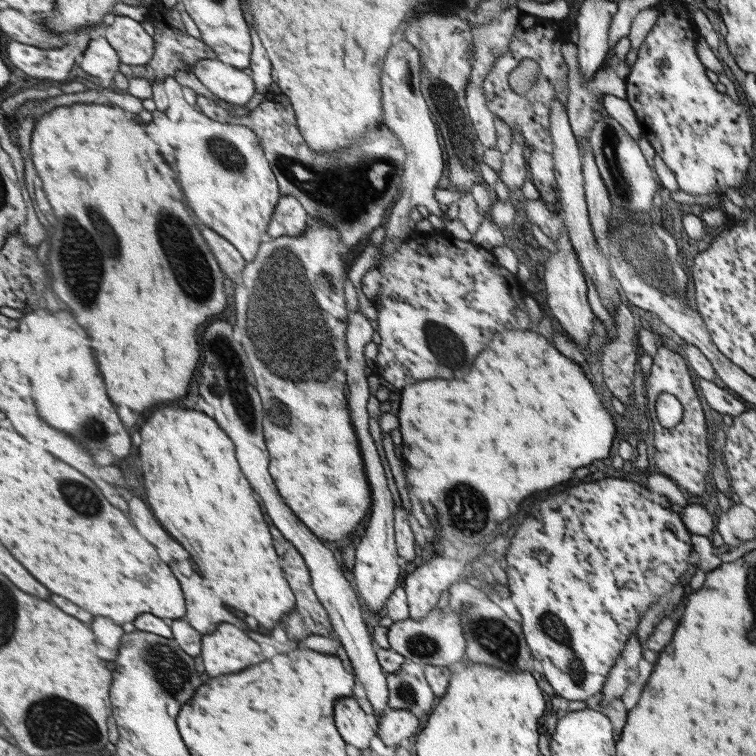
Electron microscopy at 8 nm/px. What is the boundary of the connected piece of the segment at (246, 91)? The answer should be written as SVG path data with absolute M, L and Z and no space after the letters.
M222 60L199 62L194 72L210 90L214 90L214 94L232 105L242 107L254 96L255 82L249 71L230 66Z

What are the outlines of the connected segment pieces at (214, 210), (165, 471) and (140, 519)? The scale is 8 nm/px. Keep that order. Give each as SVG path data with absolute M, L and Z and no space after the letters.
M192 105L180 126L188 126L180 136L182 148L178 150L178 166L182 174L182 186L188 194L192 208L206 226L214 228L218 234L225 236L228 242L238 249L244 260L252 262L259 254L259 246L264 240L272 213L275 212L278 200L281 198L278 181L268 160L264 157L259 136L245 126L226 124L214 120L207 113L196 112Z
M164 408L146 422L142 434L146 490L156 516L194 554L194 560L202 576L206 578L206 584L212 586L228 606L248 612L260 625L273 629L281 622L280 618L294 608L296 600L280 568L280 558L274 552L272 536L268 524L264 522L264 514L254 500L254 492L238 466L234 442L228 438L226 430L218 424L216 418L208 416L206 412Z
M134 498L130 504L132 504L132 522L140 528L140 532L144 532L144 536L148 536L148 540L152 540L152 544L170 550L172 556L178 560L192 558L192 554L176 538L172 538L172 534L160 524L150 504L146 504L142 498Z

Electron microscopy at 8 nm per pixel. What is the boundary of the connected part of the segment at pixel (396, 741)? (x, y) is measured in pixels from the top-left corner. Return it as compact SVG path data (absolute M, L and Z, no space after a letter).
M389 708L380 720L379 737L386 746L400 746L406 738L412 738L422 729L422 723L413 712L401 708Z

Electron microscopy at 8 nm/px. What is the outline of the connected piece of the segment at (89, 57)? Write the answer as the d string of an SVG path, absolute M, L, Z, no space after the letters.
M100 37L91 42L90 49L81 58L81 67L84 71L104 82L112 82L120 74L122 58L118 50L108 40L108 37Z

